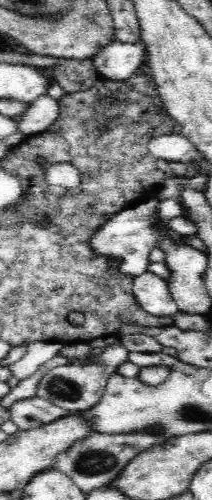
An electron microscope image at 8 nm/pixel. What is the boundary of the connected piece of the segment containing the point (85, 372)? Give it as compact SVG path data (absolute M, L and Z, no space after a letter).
M117 339L104 347L102 361L100 363L89 364L88 366L72 363L68 365L58 365L48 371L44 371L42 380L36 390L36 396L48 400L58 407L67 409L69 412L86 411L94 407L104 395L104 388L108 384L108 379L117 371L118 366L129 360L129 351Z

